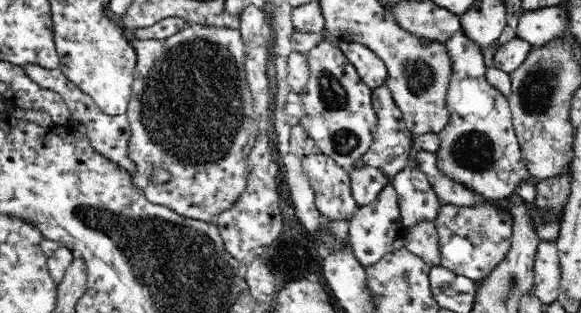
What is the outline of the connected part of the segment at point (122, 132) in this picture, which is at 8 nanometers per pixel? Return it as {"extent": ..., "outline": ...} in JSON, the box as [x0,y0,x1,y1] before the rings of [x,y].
{"extent":[22,63,135,173],"outline":[[[26,63],[22,65],[25,73],[32,78],[40,87],[51,89],[59,93],[66,102],[68,109],[71,113],[70,124],[80,127],[89,136],[89,140],[101,154],[108,158],[112,158],[118,166],[123,167],[130,173],[135,171],[133,161],[128,157],[128,144],[130,139],[130,124],[128,123],[128,116],[122,114],[119,116],[106,115],[96,105],[96,102],[86,95],[81,89],[78,89],[68,78],[66,78],[62,71],[57,68],[54,70],[43,69],[39,65],[32,65]]]}

